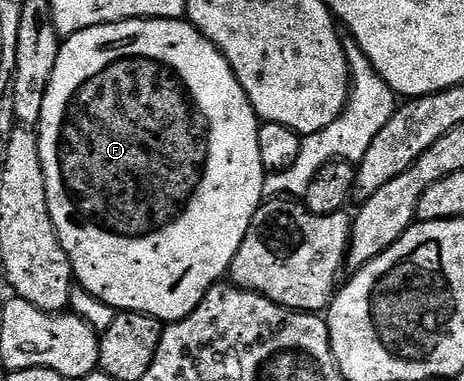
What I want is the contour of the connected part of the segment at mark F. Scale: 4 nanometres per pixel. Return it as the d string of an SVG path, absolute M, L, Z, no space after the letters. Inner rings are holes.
M188 19L124 20L91 26L87 30L79 30L74 36L64 37L51 82L47 86L47 98L43 98L37 141L43 162L43 178L47 182L47 206L51 222L71 262L76 283L107 306L122 312L142 312L162 322L182 320L193 313L205 299L205 293L228 273L263 203L267 173L263 158L259 158L260 129L255 110L243 86L235 78L227 58Z

